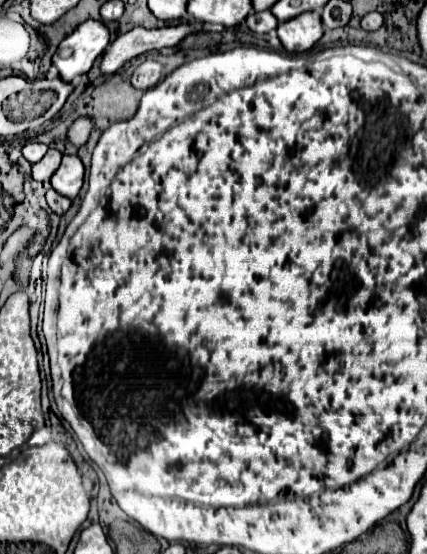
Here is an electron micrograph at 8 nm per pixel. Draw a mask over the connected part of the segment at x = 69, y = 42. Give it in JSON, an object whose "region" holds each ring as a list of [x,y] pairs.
{"region":[[[88,19],[60,43],[58,51],[52,57],[52,65],[58,67],[64,81],[72,81],[74,77],[88,73],[96,57],[100,57],[108,45],[108,27],[102,21]]]}

